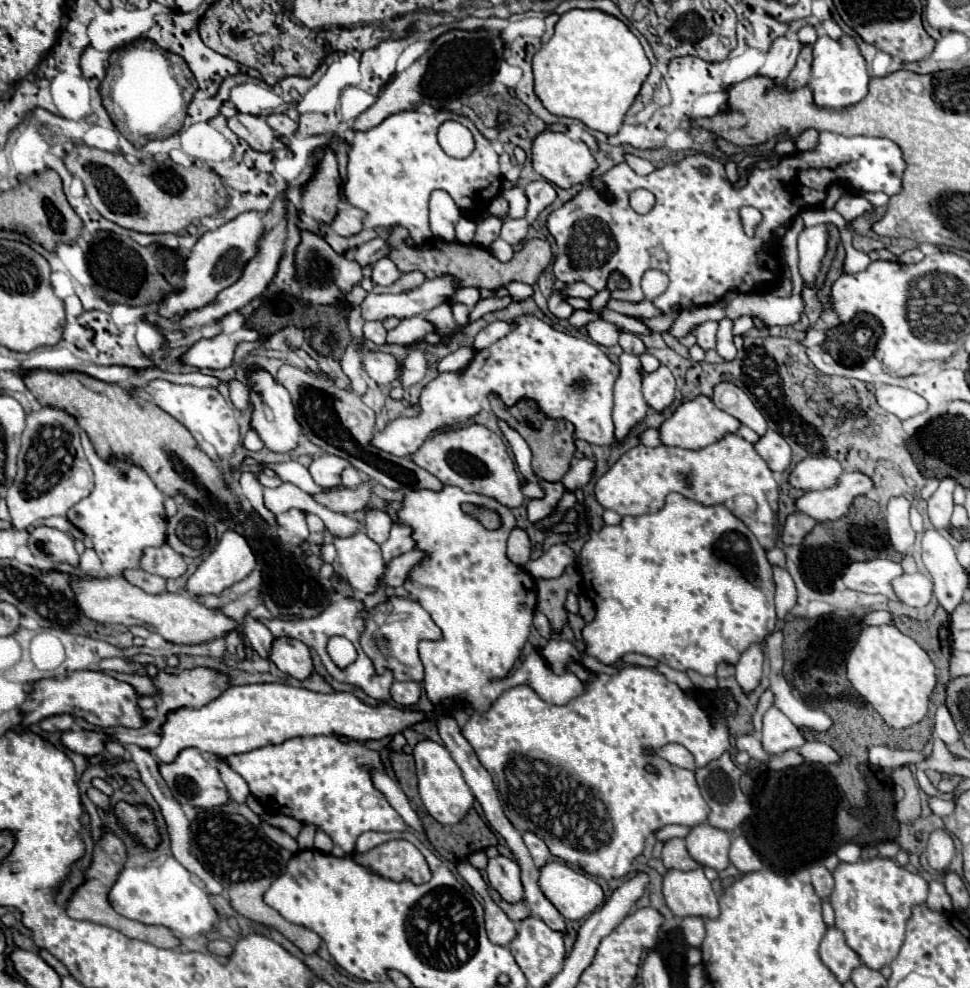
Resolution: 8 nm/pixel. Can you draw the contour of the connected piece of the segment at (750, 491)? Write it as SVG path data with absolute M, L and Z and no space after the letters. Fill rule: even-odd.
M729 434L701 450L685 450L665 444L649 448L639 444L625 452L595 484L597 502L621 516L641 516L657 512L663 508L665 496L671 492L679 492L701 504L727 506L747 524L747 528L757 536L759 544L765 550L775 548L778 539L775 522L779 487L765 460L761 460L753 444L749 444L741 436ZM745 500L747 504L749 500L753 500L753 508L745 508Z

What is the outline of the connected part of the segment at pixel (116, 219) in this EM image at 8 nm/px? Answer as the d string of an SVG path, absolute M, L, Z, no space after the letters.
M75 146L65 158L67 170L85 184L93 208L113 224L143 234L181 234L193 220L217 216L229 202L221 178L211 168L179 166L175 162L129 164L121 154L91 146Z

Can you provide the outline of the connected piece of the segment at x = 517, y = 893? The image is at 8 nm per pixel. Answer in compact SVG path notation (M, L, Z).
M505 856L491 858L487 864L487 880L505 902L523 900L523 886L519 878L519 864Z

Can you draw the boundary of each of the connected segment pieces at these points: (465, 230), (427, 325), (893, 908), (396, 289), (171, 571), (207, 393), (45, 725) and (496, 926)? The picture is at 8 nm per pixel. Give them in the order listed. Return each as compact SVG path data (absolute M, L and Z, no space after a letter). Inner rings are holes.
M463 216L459 220L459 224L455 226L455 232L457 232L457 240L459 242L473 242L473 236L475 236L475 220Z
M411 316L411 318L405 318L397 328L393 328L387 334L387 342L389 344L409 344L409 342L421 340L429 332L433 332L431 322L427 322L421 316Z
M873 858L869 862L845 864L833 872L835 888L831 906L835 910L835 926L843 932L847 944L859 954L861 962L873 970L891 964L905 942L905 924L911 910L927 900L929 884L889 858Z
M409 272L409 274L401 274L401 278L391 284L391 286L373 286L373 292L381 294L381 292L389 292L389 294L399 294L399 292L409 292L417 286L421 286L425 282L425 276L421 276L421 272Z
M163 544L161 548L147 548L141 558L141 568L145 572L157 574L161 578L179 578L185 574L187 564L181 554Z
M151 380L145 390L149 392L153 404L157 404L161 410L169 412L173 418L177 418L181 424L185 424L193 434L199 434L205 442L209 442L221 458L233 456L235 448L239 446L239 426L235 422L235 412L231 404L219 394L217 388L195 388L195 386L181 386L171 384L167 380Z
M59 714L59 716L51 716L51 718L45 718L39 722L41 730L45 732L65 732L65 730L71 730L73 726L73 716L69 714Z
M483 896L485 898L485 928L487 928L487 936L493 944L499 946L507 946L515 934L515 922L509 920L509 916L491 900L491 896Z

